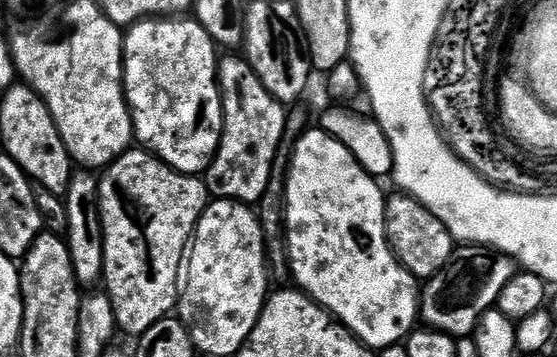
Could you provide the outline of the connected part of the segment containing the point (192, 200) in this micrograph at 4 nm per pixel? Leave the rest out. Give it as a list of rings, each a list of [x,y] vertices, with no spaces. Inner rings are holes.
[[[129,149],[103,172],[100,212],[104,225],[103,284],[112,298],[116,325],[138,337],[177,310],[182,264],[210,196],[203,178],[183,175],[144,149]]]

